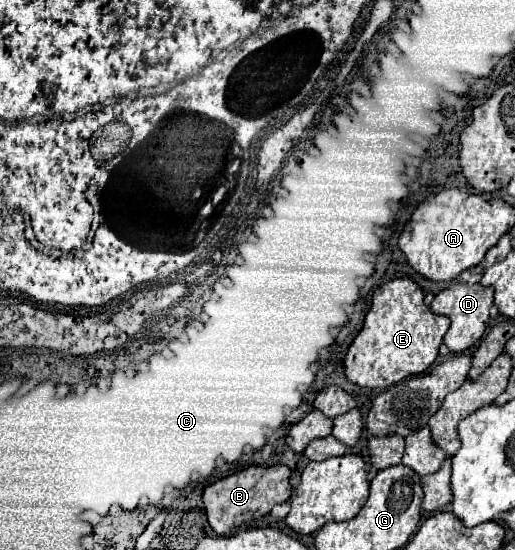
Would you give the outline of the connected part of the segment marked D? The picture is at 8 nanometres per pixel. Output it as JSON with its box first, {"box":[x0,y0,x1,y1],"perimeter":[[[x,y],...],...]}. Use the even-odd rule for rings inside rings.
{"box":[431,282,493,352],"perimeter":[[[455,282],[453,286],[441,290],[433,302],[431,302],[431,310],[435,314],[445,314],[451,318],[451,326],[443,338],[443,342],[447,344],[447,348],[451,352],[463,352],[467,348],[471,348],[487,330],[487,322],[489,322],[489,308],[493,304],[493,288],[491,286],[481,286],[481,284],[463,284],[463,282]]]}

